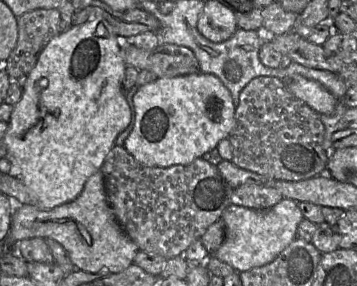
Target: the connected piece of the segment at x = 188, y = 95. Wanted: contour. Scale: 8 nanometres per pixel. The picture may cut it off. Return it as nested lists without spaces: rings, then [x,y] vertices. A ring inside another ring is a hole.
[[[189,74],[157,78],[138,88],[133,96],[135,122],[123,147],[140,163],[149,167],[187,165],[216,148],[234,127],[235,106],[228,88],[213,74]]]

